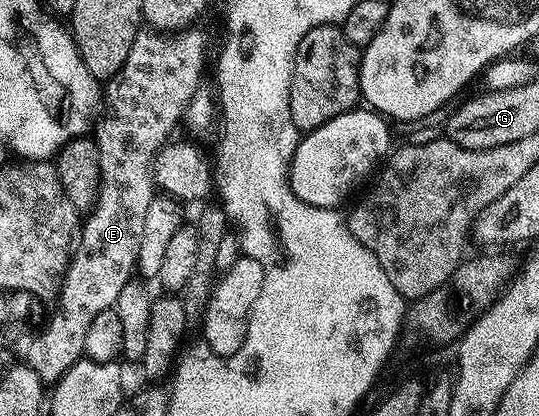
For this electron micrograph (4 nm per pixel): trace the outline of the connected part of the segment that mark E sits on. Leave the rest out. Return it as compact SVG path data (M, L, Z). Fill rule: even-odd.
M197 26L185 31L163 33L153 29L138 32L128 57L117 73L104 83L104 106L92 127L92 138L98 144L98 160L102 180L98 186L98 196L93 207L81 220L76 242L70 252L70 263L66 274L62 276L62 285L58 288L54 312L46 323L46 328L35 337L26 351L24 363L35 371L43 384L53 385L58 382L76 361L83 358L85 337L89 326L96 320L96 315L113 308L118 300L120 289L131 282L138 265L138 234L144 229L144 213L148 205L156 198L155 178L152 168L155 156L168 143L174 126L183 122L188 101L200 90L198 83L202 79L202 66L206 63L206 35L198 31Z

